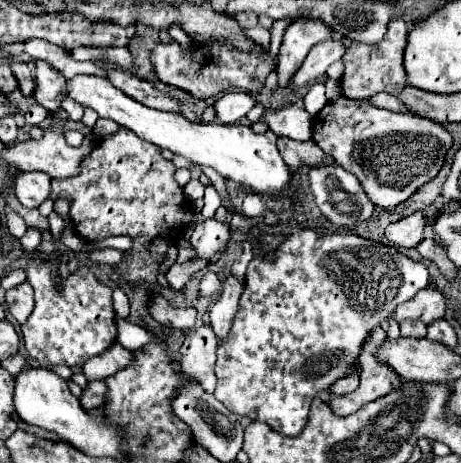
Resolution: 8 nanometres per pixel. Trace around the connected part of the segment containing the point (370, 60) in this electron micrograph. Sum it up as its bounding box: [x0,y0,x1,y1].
[341,17,409,99]

